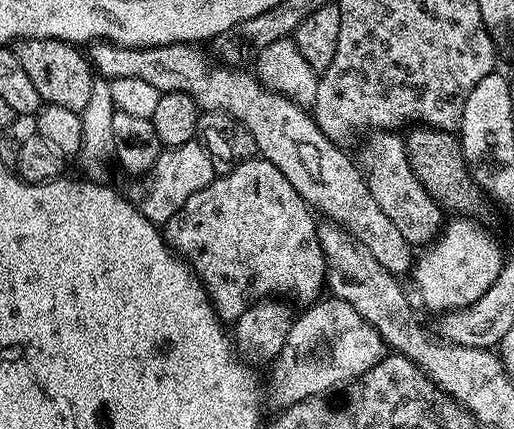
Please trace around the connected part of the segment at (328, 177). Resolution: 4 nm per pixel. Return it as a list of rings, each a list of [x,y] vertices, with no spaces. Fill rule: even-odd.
[[[96,43],[91,46],[90,64],[101,78],[142,79],[158,87],[160,94],[184,92],[204,111],[228,113],[250,135],[254,135],[257,154],[263,160],[274,163],[286,179],[302,195],[302,199],[313,210],[324,212],[327,220],[338,223],[387,273],[401,275],[413,268],[414,249],[390,223],[382,207],[374,203],[368,184],[359,164],[343,153],[339,144],[322,133],[311,112],[303,105],[295,105],[290,99],[270,91],[256,79],[255,72],[244,67],[233,67],[221,63],[215,56],[203,53],[203,48],[191,45],[159,45],[149,49],[127,49],[121,45]]]

